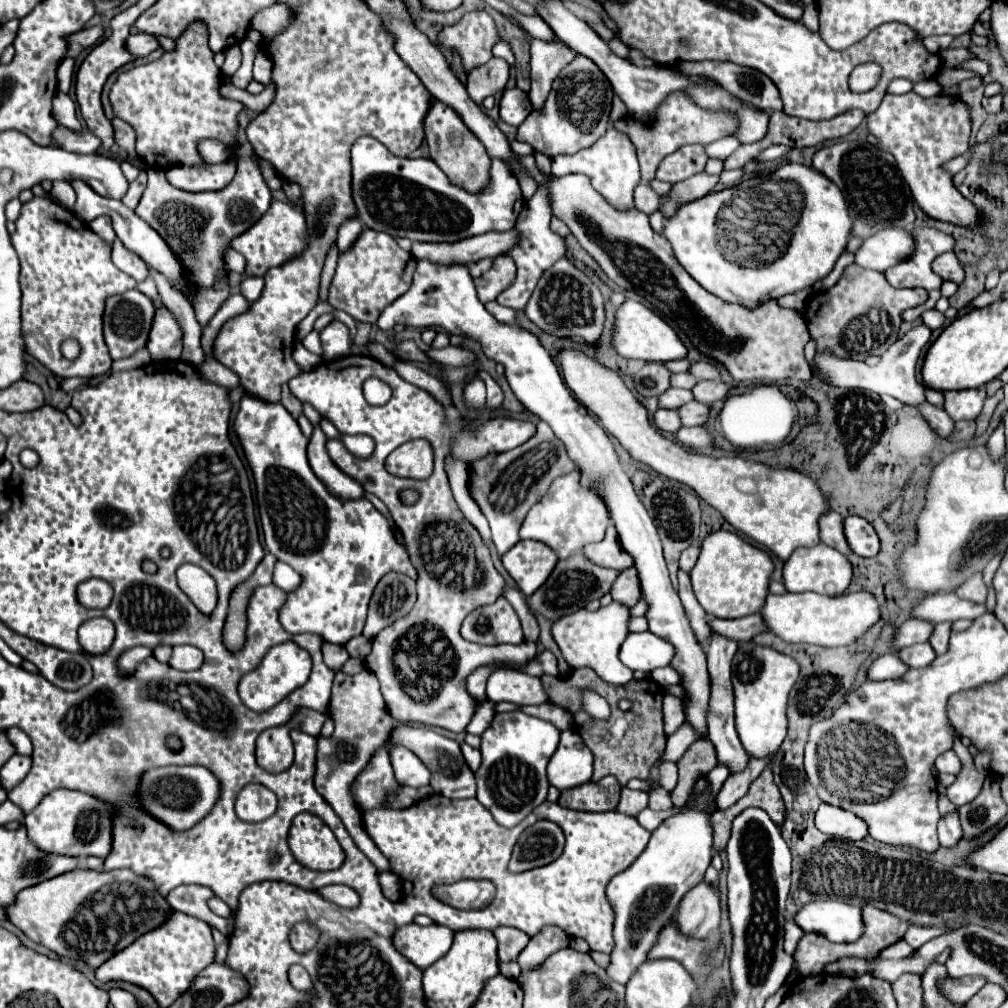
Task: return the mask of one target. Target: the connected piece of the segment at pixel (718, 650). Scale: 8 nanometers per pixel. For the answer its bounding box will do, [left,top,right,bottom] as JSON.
[707,636,749,774]

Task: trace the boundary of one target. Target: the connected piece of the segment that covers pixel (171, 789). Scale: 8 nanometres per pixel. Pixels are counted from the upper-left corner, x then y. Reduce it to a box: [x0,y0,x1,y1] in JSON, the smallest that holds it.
[141,766,221,830]

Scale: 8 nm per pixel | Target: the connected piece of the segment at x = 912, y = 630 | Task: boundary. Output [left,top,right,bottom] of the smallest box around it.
[891,620,933,650]

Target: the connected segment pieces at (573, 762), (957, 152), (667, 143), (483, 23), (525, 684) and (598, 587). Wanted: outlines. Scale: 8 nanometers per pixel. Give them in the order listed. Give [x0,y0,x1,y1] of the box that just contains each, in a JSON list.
[[547,730,593,790],[869,92,983,230],[615,92,739,214],[437,10,501,74],[487,670,547,704],[527,552,619,620]]

